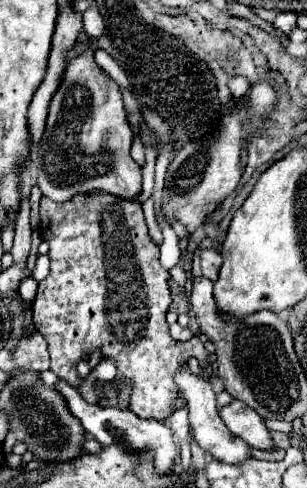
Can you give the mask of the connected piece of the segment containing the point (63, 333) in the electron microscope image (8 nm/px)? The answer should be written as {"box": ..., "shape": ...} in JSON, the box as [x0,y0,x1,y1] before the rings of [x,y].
{"box":[33,194,207,420],"shape":[[[109,194],[75,196],[69,202],[57,204],[49,198],[41,198],[41,234],[49,242],[51,272],[39,282],[37,296],[33,300],[33,326],[45,336],[51,354],[51,370],[73,388],[79,388],[85,378],[77,374],[77,364],[91,356],[93,350],[101,350],[101,358],[109,358],[117,366],[115,380],[107,382],[117,394],[121,382],[131,386],[129,410],[139,418],[167,420],[175,408],[179,388],[175,384],[177,370],[189,356],[197,356],[207,362],[207,352],[201,340],[193,344],[175,342],[169,334],[165,314],[171,304],[169,272],[159,262],[159,246],[151,240],[143,210],[139,202],[121,200]]]}

